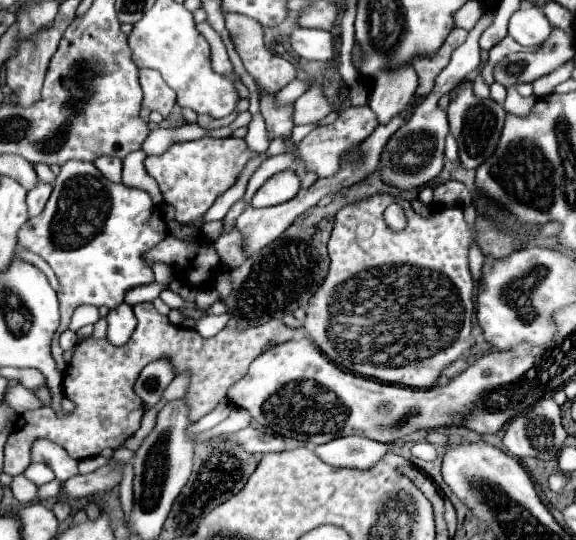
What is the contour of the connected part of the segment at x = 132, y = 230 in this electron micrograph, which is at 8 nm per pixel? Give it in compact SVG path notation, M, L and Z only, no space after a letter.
M68 160L62 164L60 174L54 180L54 190L52 196L36 218L30 218L20 234L18 234L18 244L24 246L26 250L32 250L40 254L50 268L54 270L60 290L58 290L58 302L60 302L60 314L62 314L62 324L70 322L70 316L78 306L84 304L94 304L94 306L108 306L116 308L124 302L124 296L128 290L144 284L154 282L154 272L152 268L142 260L144 250L156 246L160 240L164 240L168 232L168 226L162 218L162 212L158 206L152 204L150 194L140 188L130 188L126 184L114 184L106 180L94 162L86 160Z

